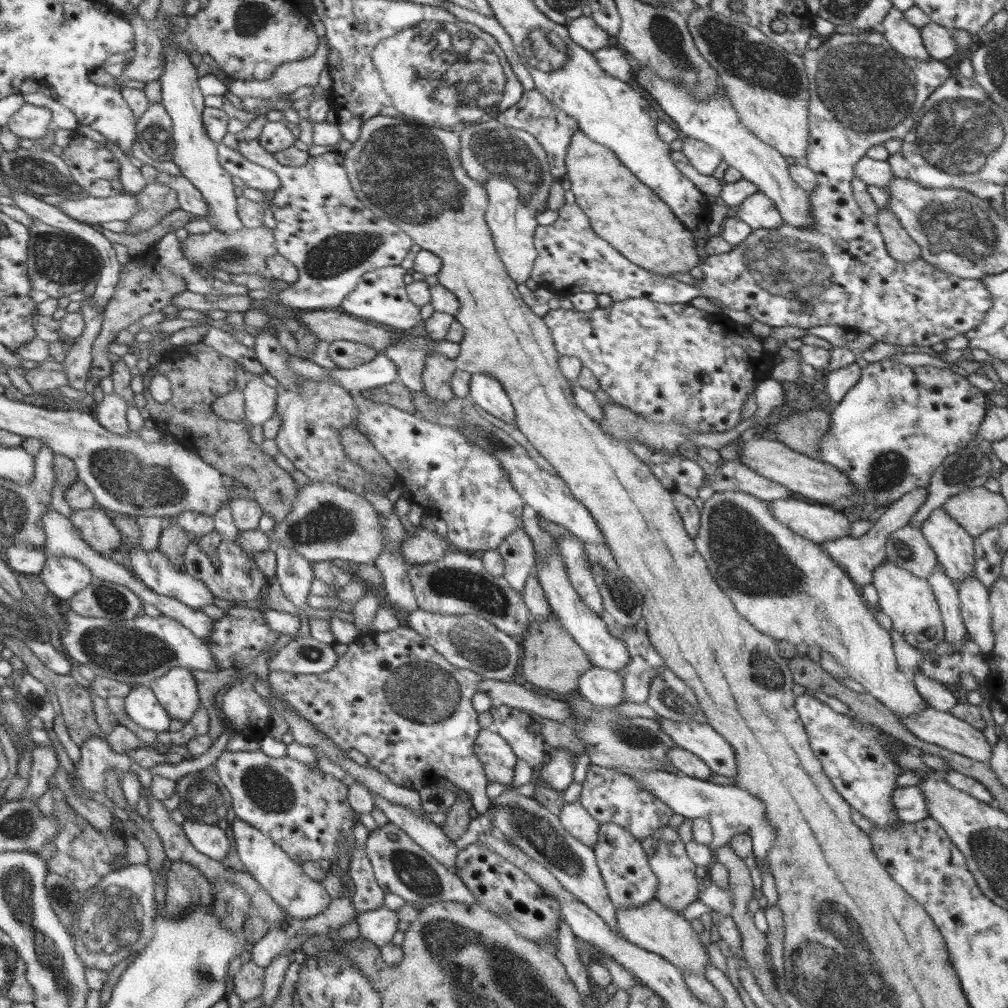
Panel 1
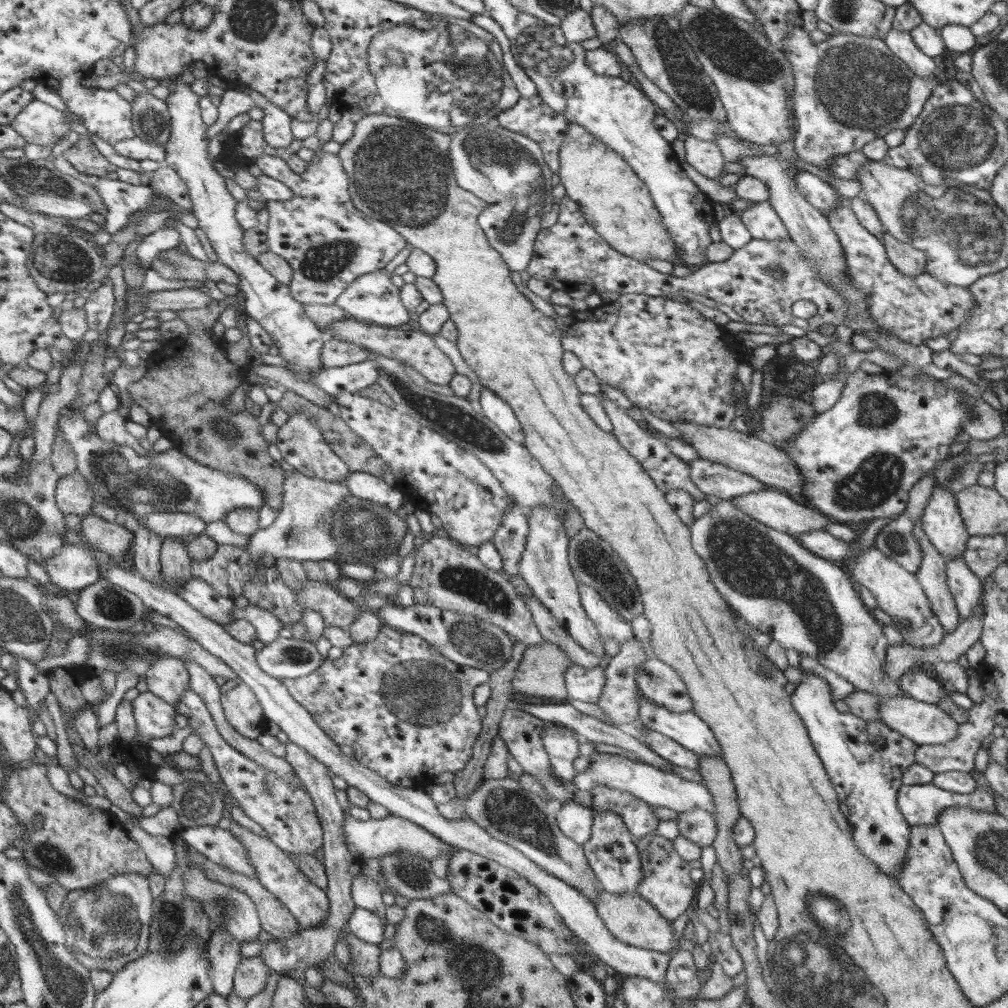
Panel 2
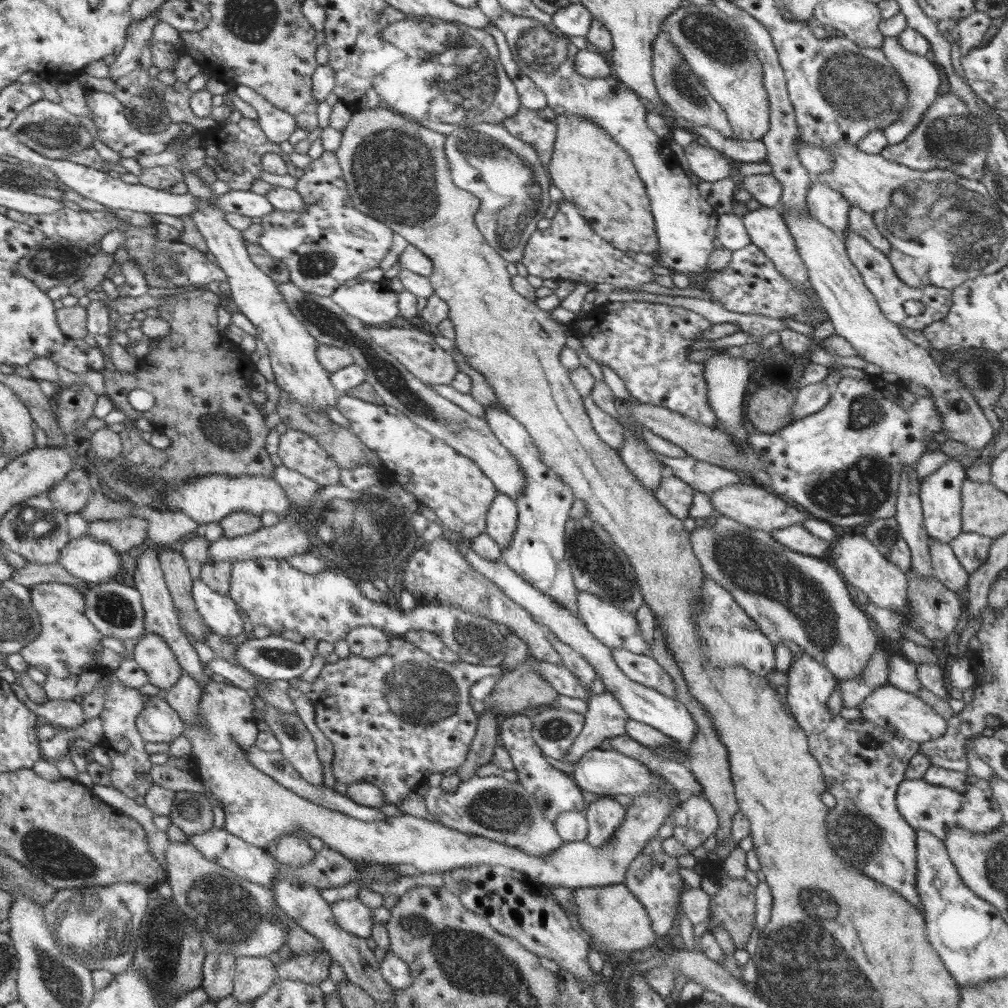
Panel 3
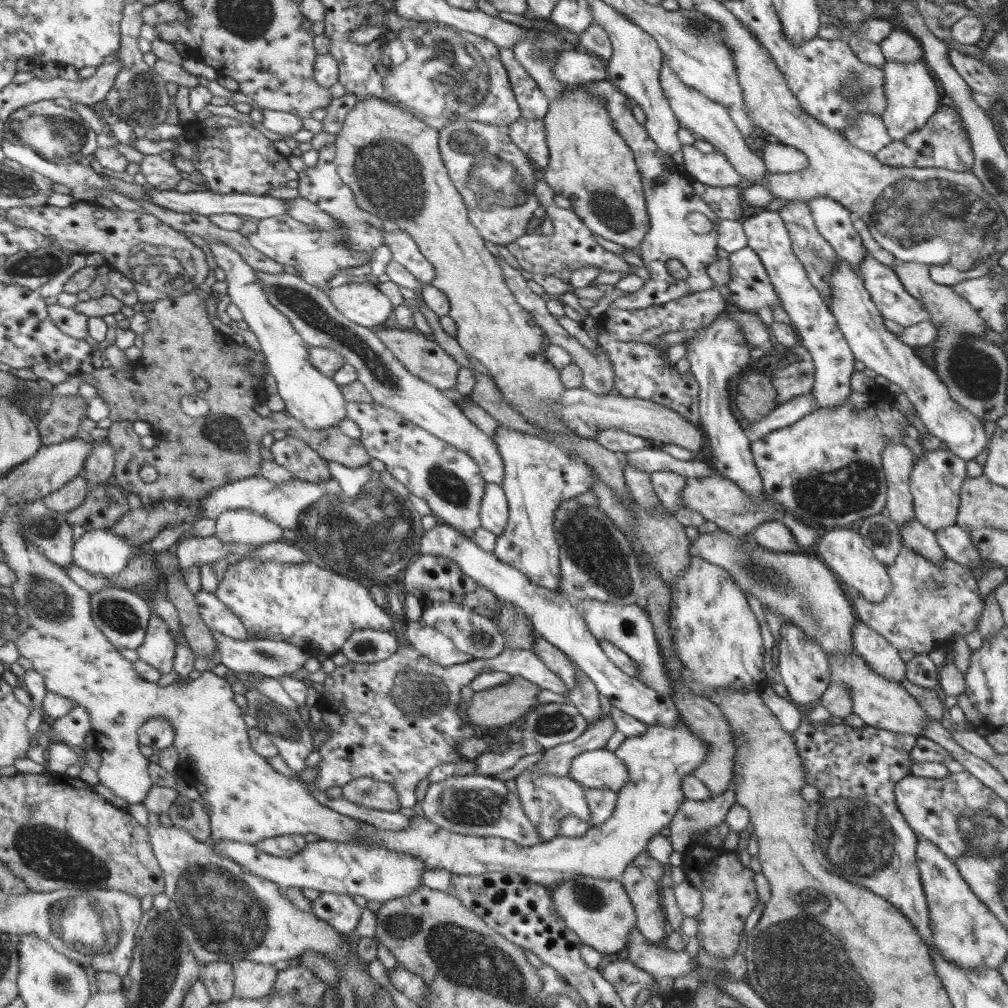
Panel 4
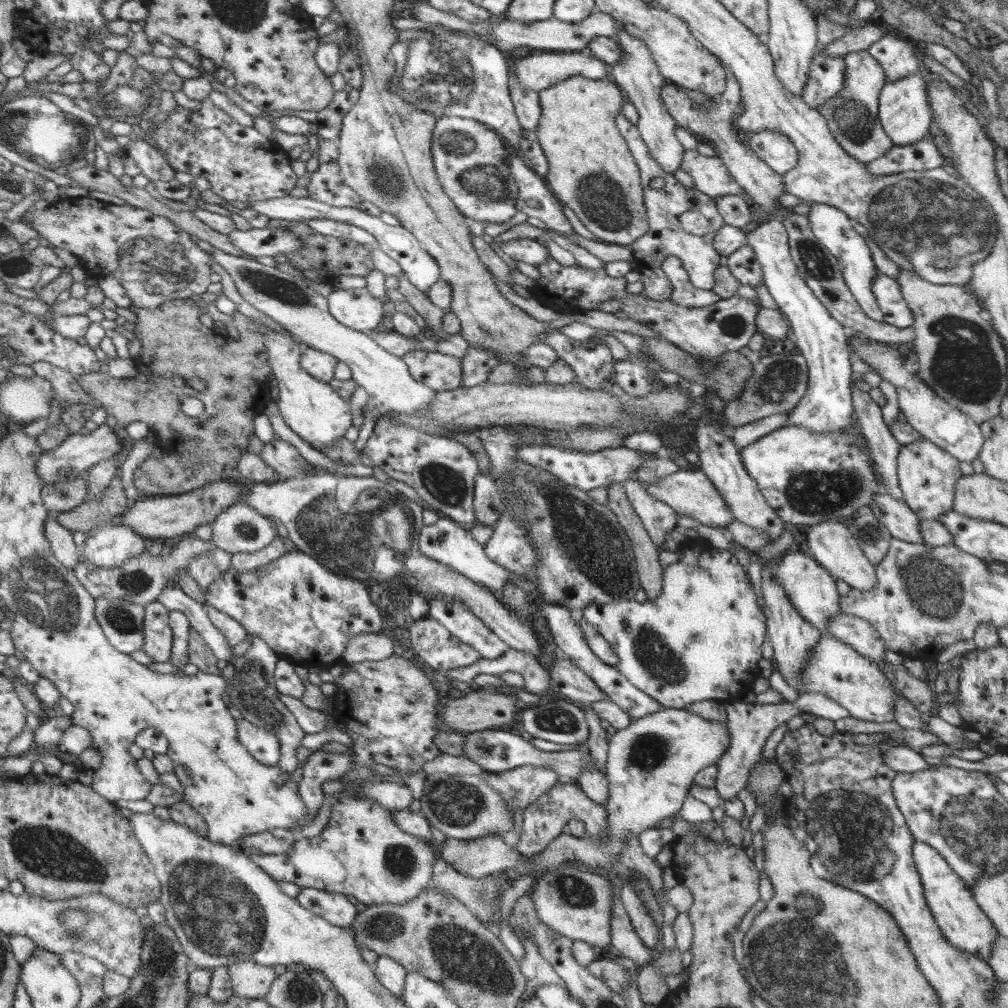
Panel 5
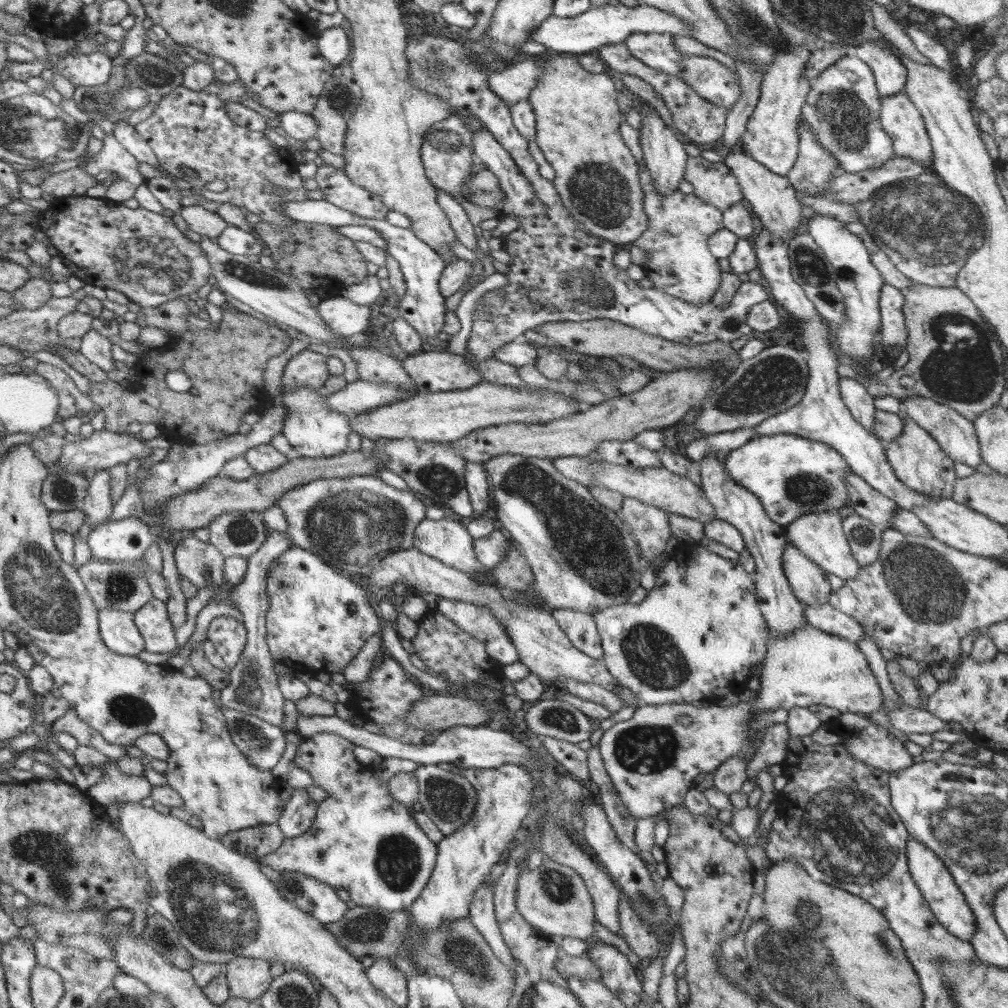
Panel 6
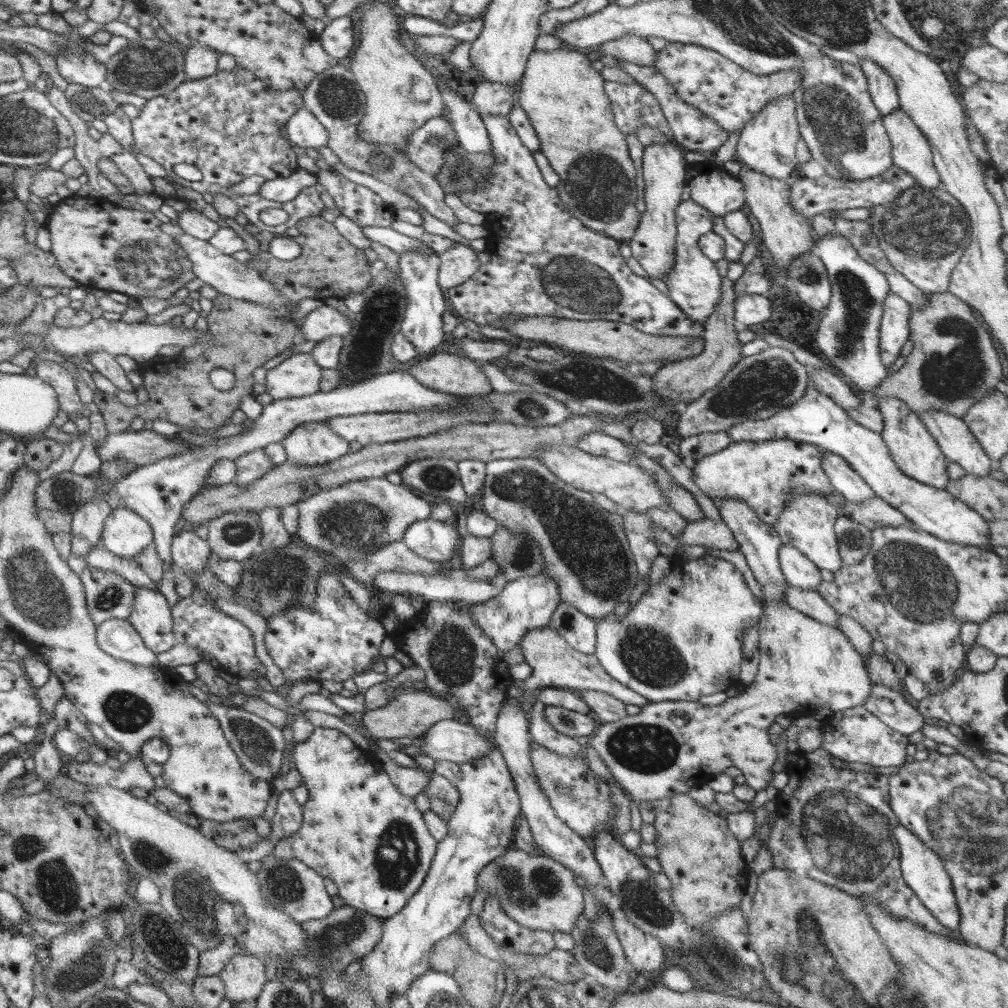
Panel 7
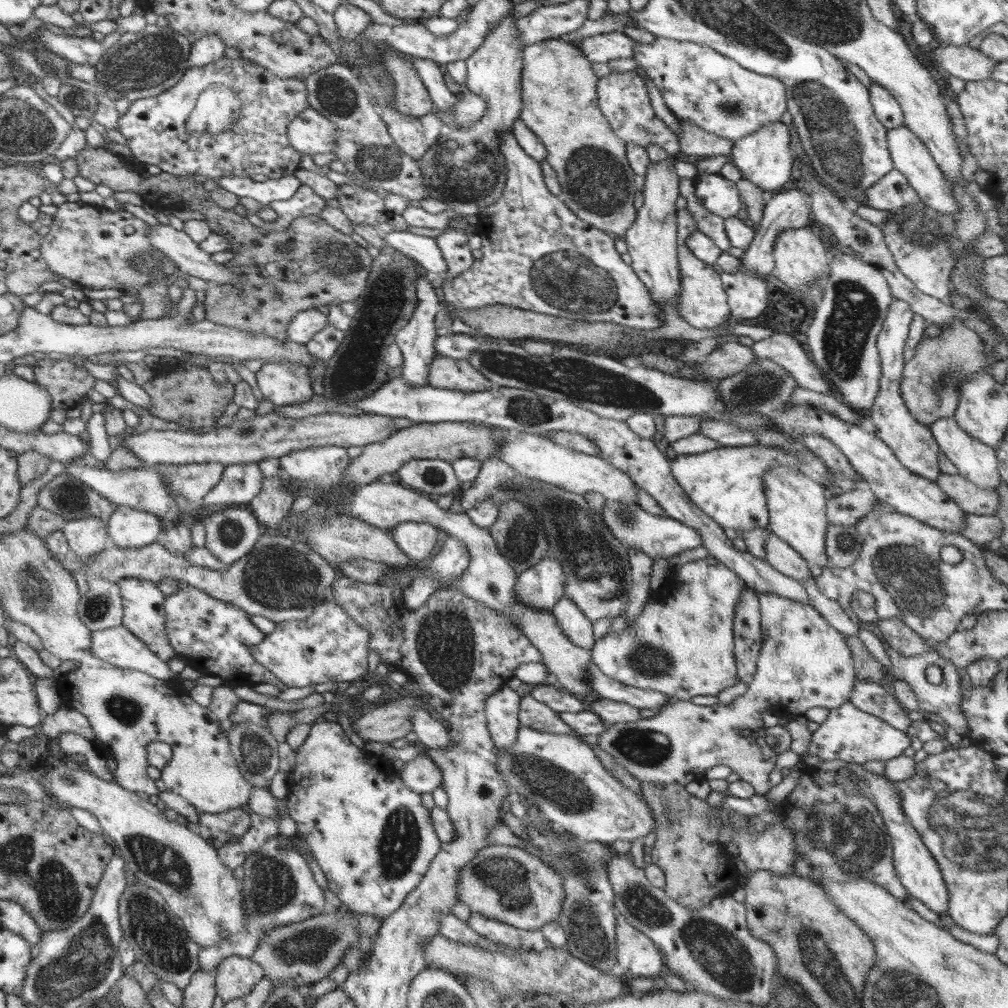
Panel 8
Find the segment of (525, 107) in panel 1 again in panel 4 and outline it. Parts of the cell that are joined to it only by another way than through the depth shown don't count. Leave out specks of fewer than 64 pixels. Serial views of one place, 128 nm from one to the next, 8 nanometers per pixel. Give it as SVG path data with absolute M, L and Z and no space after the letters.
M518 118L506 127L507 135L541 172L549 163L549 148L546 144L546 129L543 118Z

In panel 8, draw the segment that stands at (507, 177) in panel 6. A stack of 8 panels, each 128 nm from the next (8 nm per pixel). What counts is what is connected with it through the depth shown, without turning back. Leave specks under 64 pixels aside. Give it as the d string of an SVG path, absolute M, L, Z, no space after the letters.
M428 58L412 59L411 63L427 86L428 94L435 106L435 113L447 112L457 103L458 95L448 89L450 84L443 66Z

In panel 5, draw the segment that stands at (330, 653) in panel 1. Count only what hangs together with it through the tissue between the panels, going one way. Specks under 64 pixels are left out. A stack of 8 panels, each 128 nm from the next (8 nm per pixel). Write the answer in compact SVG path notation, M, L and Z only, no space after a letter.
M174 581L163 588L163 594L158 600L169 611L180 610L186 615L191 627L200 633L217 661L232 664L230 661L233 648L228 644L226 637L211 623L206 604L200 604L190 598Z

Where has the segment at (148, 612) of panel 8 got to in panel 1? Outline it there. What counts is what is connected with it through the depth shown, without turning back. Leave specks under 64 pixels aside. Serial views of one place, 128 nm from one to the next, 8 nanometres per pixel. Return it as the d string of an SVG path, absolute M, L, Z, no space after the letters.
M172 668L145 685L154 692L158 703L172 720L188 724L195 712L200 710L198 686L188 669Z

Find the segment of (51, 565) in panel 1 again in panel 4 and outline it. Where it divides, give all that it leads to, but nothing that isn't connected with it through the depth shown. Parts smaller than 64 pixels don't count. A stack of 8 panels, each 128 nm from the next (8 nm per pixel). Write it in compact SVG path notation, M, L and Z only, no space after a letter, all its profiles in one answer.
M91 527L74 543L73 564L94 574L117 575L126 568L136 548L109 529Z

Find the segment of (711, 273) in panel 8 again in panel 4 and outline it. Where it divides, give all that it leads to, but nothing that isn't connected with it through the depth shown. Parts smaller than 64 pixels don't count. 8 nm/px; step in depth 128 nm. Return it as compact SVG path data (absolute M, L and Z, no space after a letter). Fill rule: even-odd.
M606 79L588 81L583 86L601 96L605 100L605 107L613 122L613 127L630 147L640 172L643 186L643 196L649 216L648 233L642 239L639 248L640 258L644 261L645 268L650 273L650 279L645 281L642 289L635 293L626 293L625 297L616 298L608 308L618 310L638 310L648 306L664 305L666 302L678 300L690 292L708 290L713 287L713 280L707 273L707 266L718 260L717 254L717 227L720 219L711 210L711 207L698 197L693 190L688 176L679 171L679 165L674 163L671 156L663 153L659 146L648 136L647 130L642 123L638 123L632 113L633 102L619 88L611 85ZM659 178L664 179L664 184L656 184ZM699 212L713 225L709 234L694 234L689 229L686 217L690 213ZM669 260L680 261L688 270L689 276L685 280L674 279L666 269Z

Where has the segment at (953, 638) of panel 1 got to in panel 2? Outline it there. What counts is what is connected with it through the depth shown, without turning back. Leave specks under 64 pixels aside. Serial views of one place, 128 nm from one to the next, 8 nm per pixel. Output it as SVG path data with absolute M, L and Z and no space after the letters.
M920 516L913 522L913 533L918 539L922 557L920 568L915 572L917 581L924 589L931 612L936 615L943 632L953 632L961 618L947 585L947 562L928 540Z

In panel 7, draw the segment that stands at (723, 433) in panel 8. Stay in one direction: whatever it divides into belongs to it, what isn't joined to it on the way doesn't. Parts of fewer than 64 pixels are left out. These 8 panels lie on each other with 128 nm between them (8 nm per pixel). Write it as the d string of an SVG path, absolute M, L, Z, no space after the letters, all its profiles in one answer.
M809 384L802 398L790 406L777 410L770 418L745 420L740 424L733 424L724 431L734 442L788 439L825 448L844 458L848 465L866 481L876 497L882 498L902 512L918 529L927 531L928 534L933 534L944 542L954 542L962 546L991 547L987 520L952 496L946 489L928 486L902 474L881 435L854 422L843 408L826 394L815 389L814 385Z

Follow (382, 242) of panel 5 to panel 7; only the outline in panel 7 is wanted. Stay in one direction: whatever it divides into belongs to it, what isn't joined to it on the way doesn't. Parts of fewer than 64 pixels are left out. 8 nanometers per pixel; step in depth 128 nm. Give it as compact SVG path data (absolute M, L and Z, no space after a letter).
M404 254L399 258L399 277L407 292L406 310L403 322L398 330L414 345L417 350L416 359L437 352L442 342L447 340L447 334L442 328L442 316L448 309L444 292L437 282L440 260L437 254L420 256L420 254Z

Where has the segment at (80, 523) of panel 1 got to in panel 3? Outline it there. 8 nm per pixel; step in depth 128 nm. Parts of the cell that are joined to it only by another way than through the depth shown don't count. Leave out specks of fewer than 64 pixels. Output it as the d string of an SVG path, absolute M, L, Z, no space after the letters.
M134 515L124 519L89 522L87 534L98 542L107 542L120 554L136 548L149 536L147 520Z

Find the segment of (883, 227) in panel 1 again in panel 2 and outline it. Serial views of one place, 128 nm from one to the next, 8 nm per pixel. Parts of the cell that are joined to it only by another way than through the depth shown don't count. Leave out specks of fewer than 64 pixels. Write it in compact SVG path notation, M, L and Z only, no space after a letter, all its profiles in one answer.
M884 230L884 234L880 236L880 241L885 247L888 260L901 272L909 277L915 277L922 274L926 270L926 254L922 254L920 250L914 250L914 246L902 244L890 236Z

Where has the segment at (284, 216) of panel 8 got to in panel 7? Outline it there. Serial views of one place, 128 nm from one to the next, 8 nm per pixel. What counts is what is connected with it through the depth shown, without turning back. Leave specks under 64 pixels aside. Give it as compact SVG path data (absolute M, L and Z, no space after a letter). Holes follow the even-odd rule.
M235 66L230 70L217 70L212 76L206 78L186 78L174 90L158 95L156 98L149 98L141 110L142 113L131 120L135 148L164 167L168 182L173 181L175 184L191 188L203 195L208 193L211 197L214 194L226 194L226 196L234 198L239 212L246 215L249 223L260 230L285 236L294 232L296 224L302 218L320 217L326 209L315 186L303 188L296 198L284 203L266 200L259 193L238 195L238 193L230 191L230 187L254 174L270 181L279 177L288 178L299 170L298 163L296 163L298 155L290 149L290 145L282 137L278 124L285 125L288 119L303 106L302 92L295 88L273 90L273 88L269 88L269 84L262 82L255 74L241 66ZM174 164L196 166L202 173L202 180L189 182L179 178L172 168ZM269 208L284 210L288 213L288 221L280 226L266 226L264 222L261 222L259 213Z

